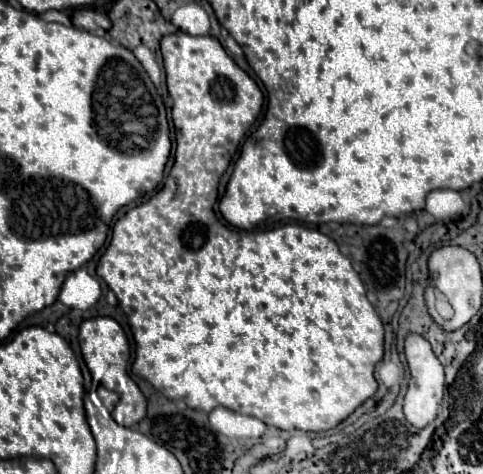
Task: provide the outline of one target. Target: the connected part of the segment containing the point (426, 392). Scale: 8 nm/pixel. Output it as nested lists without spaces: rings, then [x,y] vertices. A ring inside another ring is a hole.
[[[410,333],[406,337],[404,351],[406,351],[408,367],[410,367],[410,383],[408,383],[408,391],[404,397],[404,415],[414,427],[422,429],[428,423],[432,423],[440,411],[442,395],[444,395],[444,367],[434,355],[430,343],[420,333]]]

